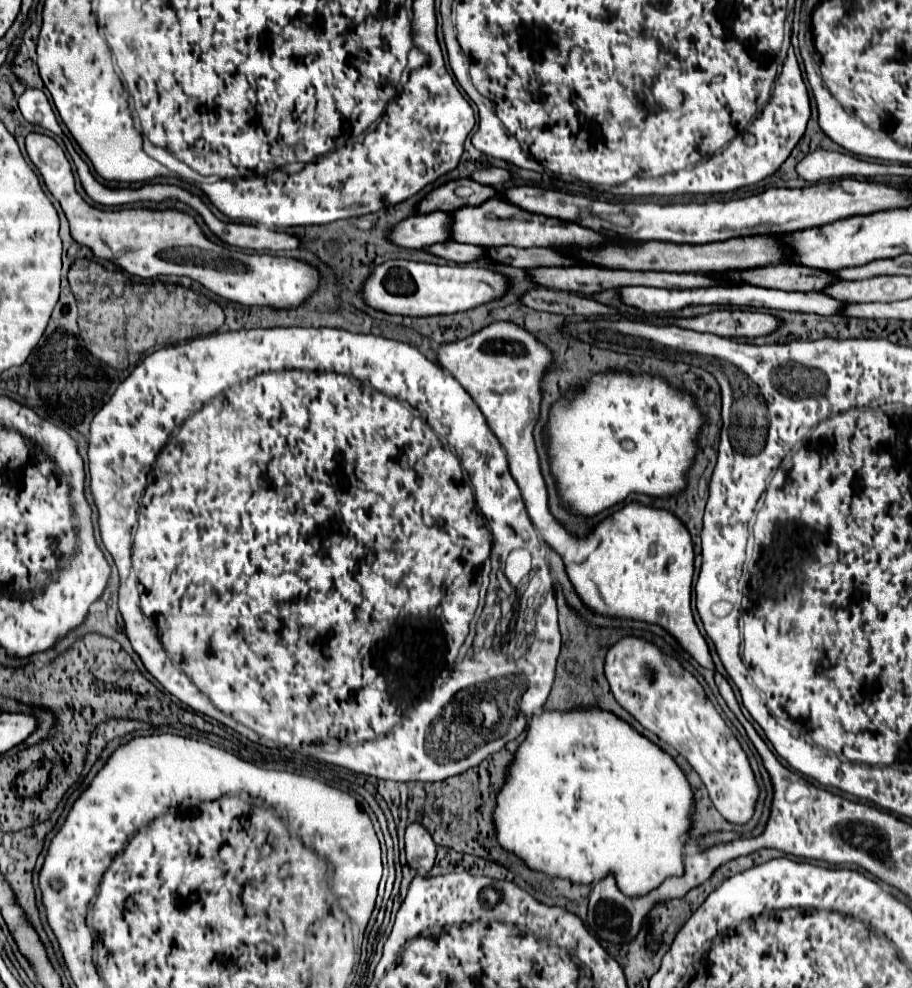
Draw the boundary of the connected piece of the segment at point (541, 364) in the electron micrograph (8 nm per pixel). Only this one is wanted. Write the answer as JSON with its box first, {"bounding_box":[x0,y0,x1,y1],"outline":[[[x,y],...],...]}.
{"bounding_box":[436,322,714,670],"outline":[[[494,322],[466,340],[440,344],[436,348],[436,358],[442,368],[460,380],[464,390],[486,416],[488,426],[508,454],[510,474],[522,492],[532,524],[540,532],[544,544],[562,556],[566,574],[586,608],[606,618],[628,618],[658,624],[674,636],[674,640],[702,668],[714,670],[710,650],[694,624],[690,608],[690,586],[694,576],[690,534],[674,514],[640,504],[628,504],[602,520],[598,528],[588,538],[580,538],[580,542],[570,538],[552,518],[532,438],[532,428],[538,420],[540,408],[540,378],[552,362],[548,348],[512,322]]]}

